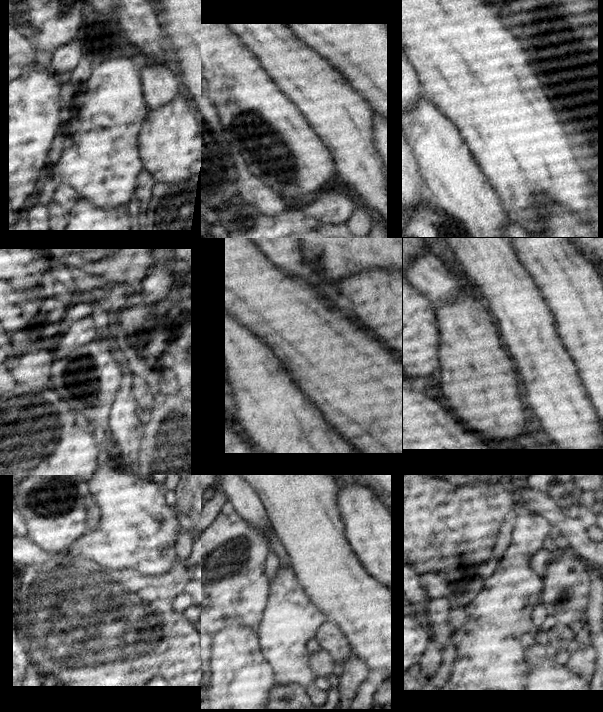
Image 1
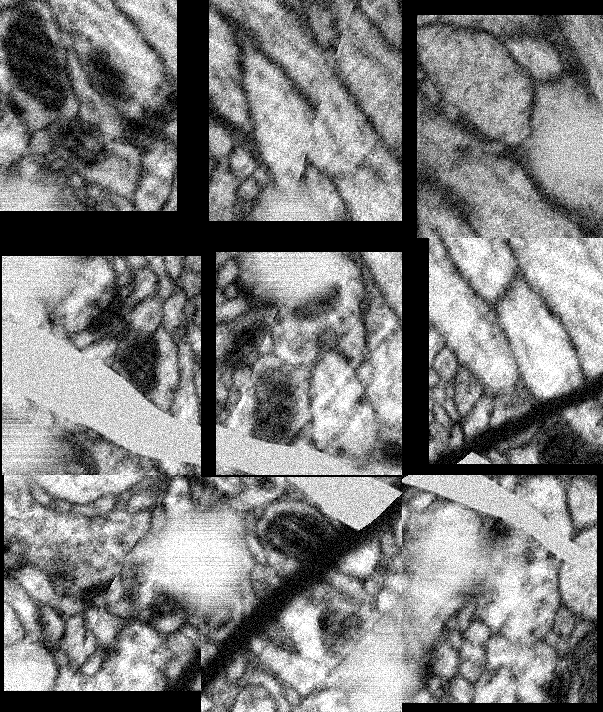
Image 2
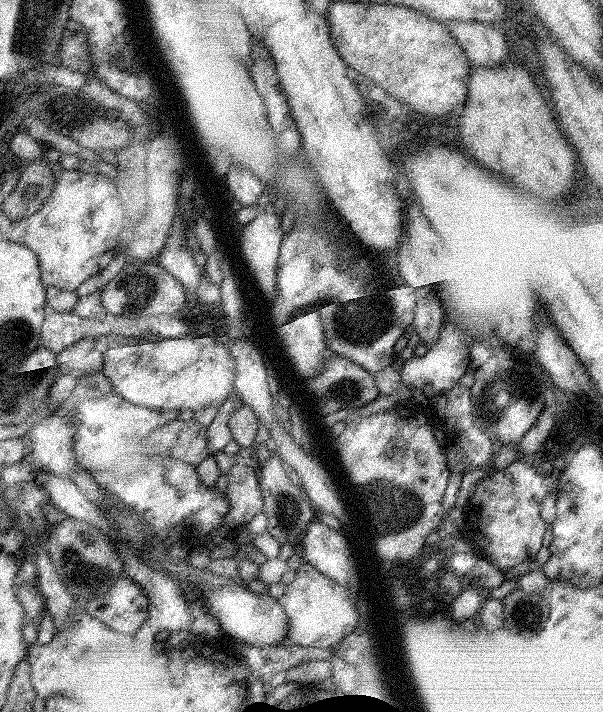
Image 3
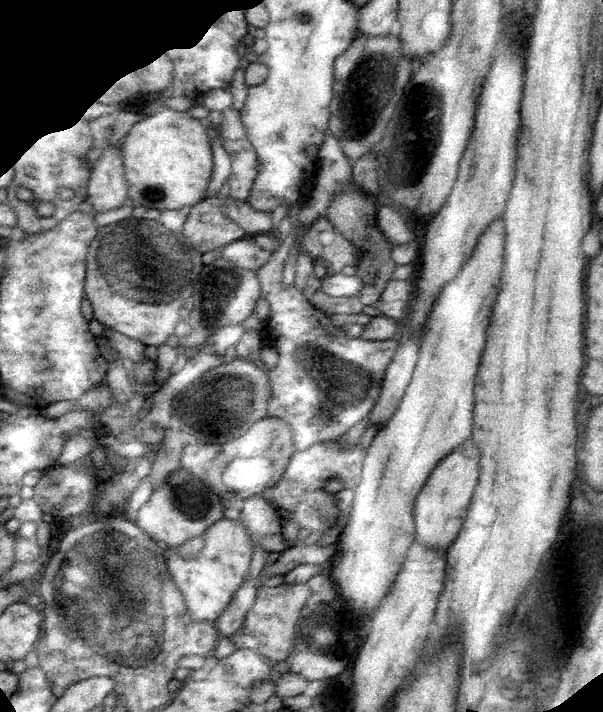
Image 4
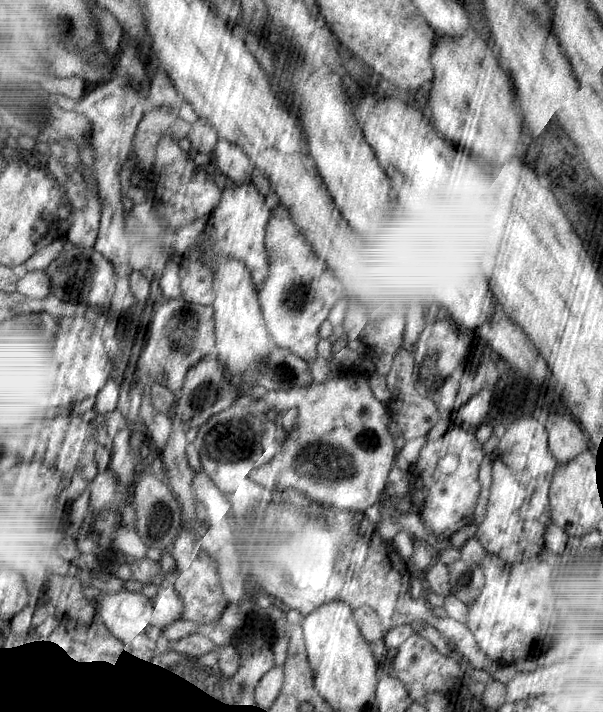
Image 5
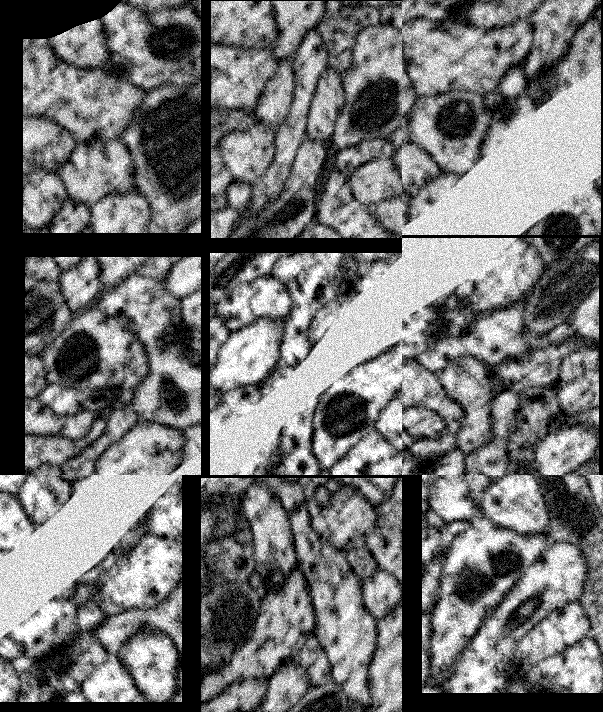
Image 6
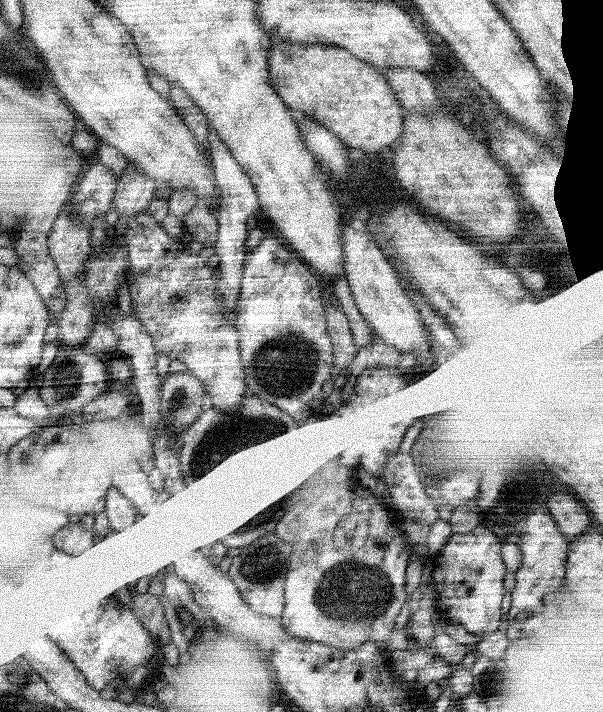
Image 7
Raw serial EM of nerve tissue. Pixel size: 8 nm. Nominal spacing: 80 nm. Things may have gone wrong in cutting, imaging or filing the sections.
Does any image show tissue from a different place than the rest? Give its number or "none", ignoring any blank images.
6

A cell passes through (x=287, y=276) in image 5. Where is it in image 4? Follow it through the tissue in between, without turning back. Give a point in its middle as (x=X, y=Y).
(x=309, y=469)

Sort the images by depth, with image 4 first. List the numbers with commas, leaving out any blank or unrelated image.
4, 1, 2, 5, 3, 7

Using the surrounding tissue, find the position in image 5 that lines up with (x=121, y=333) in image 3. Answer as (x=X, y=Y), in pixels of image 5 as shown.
(x=58, y=313)

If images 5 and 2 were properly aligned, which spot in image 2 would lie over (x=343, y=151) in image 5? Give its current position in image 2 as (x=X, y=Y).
(x=439, y=215)

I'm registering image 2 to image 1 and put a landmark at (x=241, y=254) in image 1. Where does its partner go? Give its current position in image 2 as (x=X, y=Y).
(x=284, y=12)

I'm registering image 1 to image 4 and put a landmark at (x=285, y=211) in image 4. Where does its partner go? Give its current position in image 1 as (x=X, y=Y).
(x=58, y=288)

